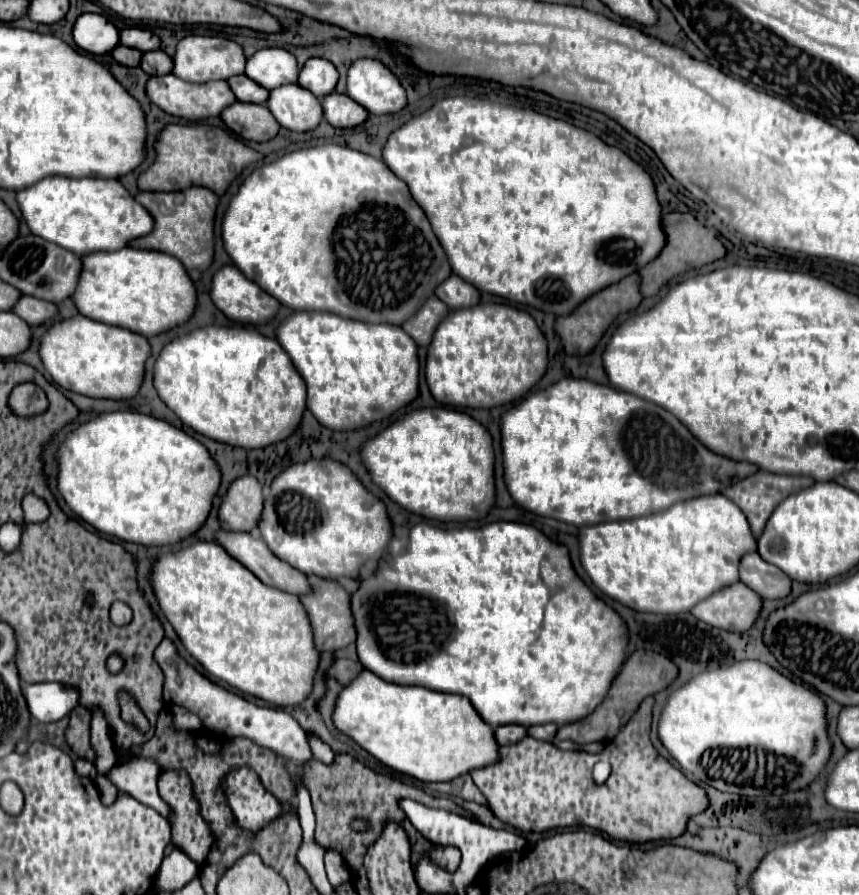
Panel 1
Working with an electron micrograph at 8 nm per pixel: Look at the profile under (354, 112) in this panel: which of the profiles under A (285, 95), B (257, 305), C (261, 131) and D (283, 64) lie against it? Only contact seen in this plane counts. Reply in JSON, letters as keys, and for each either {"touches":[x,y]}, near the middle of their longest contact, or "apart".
{"A":{"touches":[322,108]},"B":"apart","C":"apart","D":"apart"}

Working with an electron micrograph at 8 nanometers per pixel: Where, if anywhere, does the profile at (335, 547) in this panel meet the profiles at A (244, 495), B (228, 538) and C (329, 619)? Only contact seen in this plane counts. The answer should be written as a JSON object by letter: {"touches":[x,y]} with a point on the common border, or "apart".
{"A":{"touches":[262,512]},"B":{"touches":[280,557]},"C":{"touches":[324,578]}}

